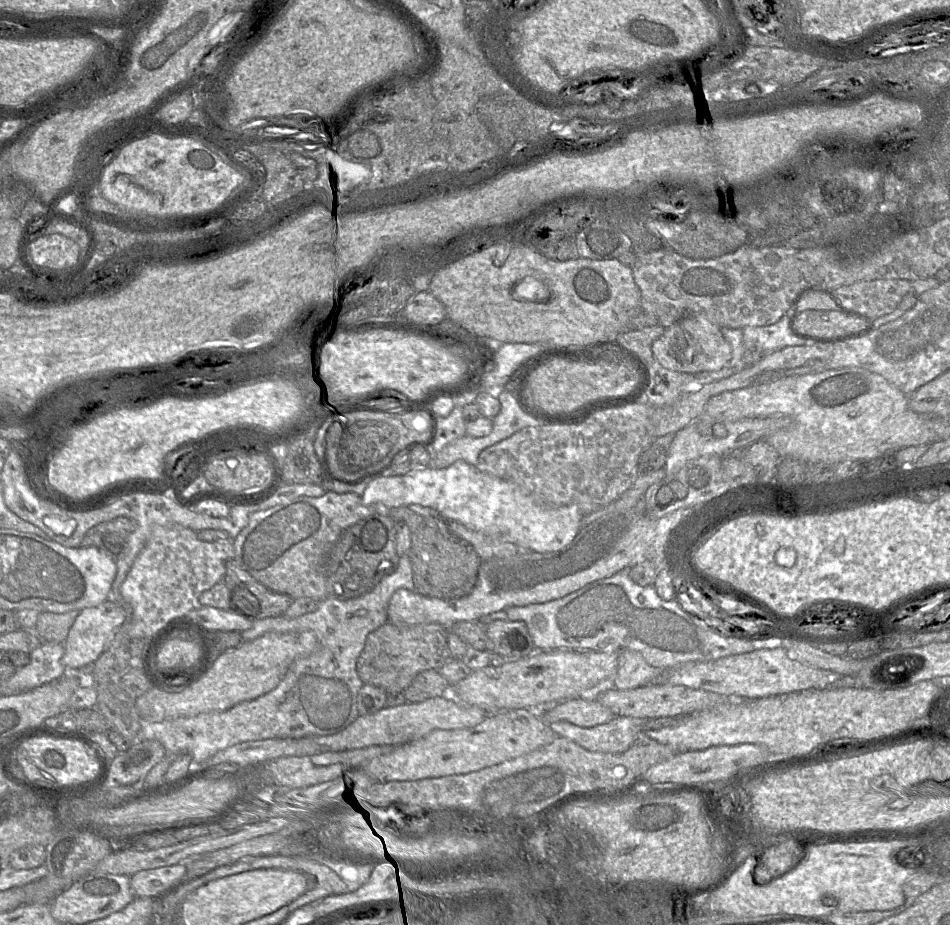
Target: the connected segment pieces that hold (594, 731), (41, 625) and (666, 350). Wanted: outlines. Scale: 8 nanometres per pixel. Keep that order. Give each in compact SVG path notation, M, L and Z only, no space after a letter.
M616 716L593 727L581 727L567 721L549 725L559 737L573 740L587 750L603 753L622 753L644 733L644 720L626 716Z
M80 610L64 613L42 612L35 632L44 642L64 642Z
M686 316L664 328L664 333L652 345L652 353L663 367L678 372L698 373L730 366L731 345L725 339L722 328L705 317Z

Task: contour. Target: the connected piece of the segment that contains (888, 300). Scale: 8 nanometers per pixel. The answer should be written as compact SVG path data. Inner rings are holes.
M875 279L860 281L834 289L834 296L843 307L859 316L877 319L894 311L904 297L912 291L912 281L906 279Z

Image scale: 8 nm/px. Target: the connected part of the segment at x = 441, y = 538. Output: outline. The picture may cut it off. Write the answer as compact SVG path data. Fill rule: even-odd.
M426 517L412 532L408 552L415 591L427 597L458 599L474 589L482 559L464 540L450 532L446 521L440 517Z

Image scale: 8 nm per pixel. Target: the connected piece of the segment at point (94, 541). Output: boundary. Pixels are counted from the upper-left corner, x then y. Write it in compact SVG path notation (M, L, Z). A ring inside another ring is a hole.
M126 516L101 522L87 531L81 545L98 547L115 558L135 527L135 520Z

